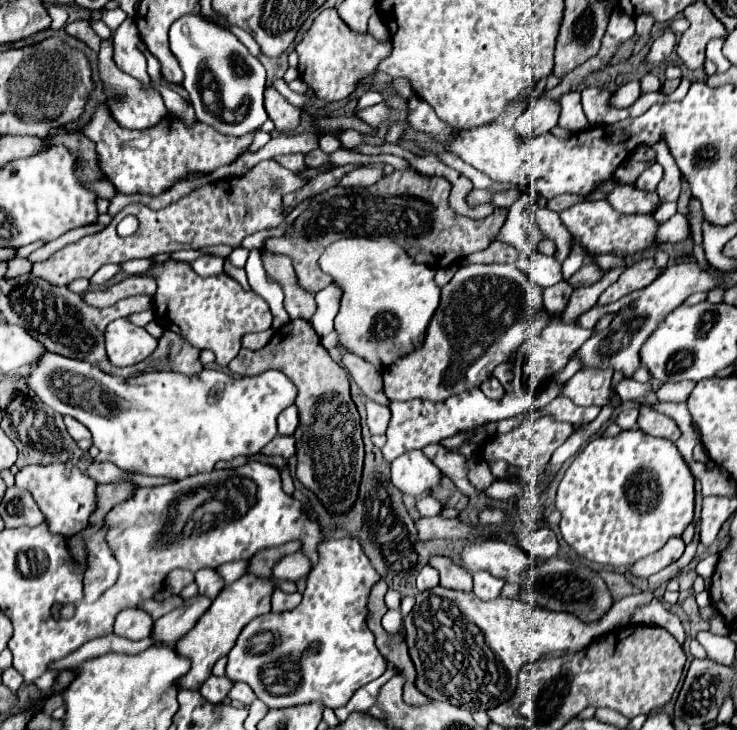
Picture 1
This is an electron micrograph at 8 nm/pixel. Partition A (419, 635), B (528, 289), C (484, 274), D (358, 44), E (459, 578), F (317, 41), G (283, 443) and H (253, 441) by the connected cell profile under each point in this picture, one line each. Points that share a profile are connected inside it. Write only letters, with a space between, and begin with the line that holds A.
A
B C
D F
E
G
H

